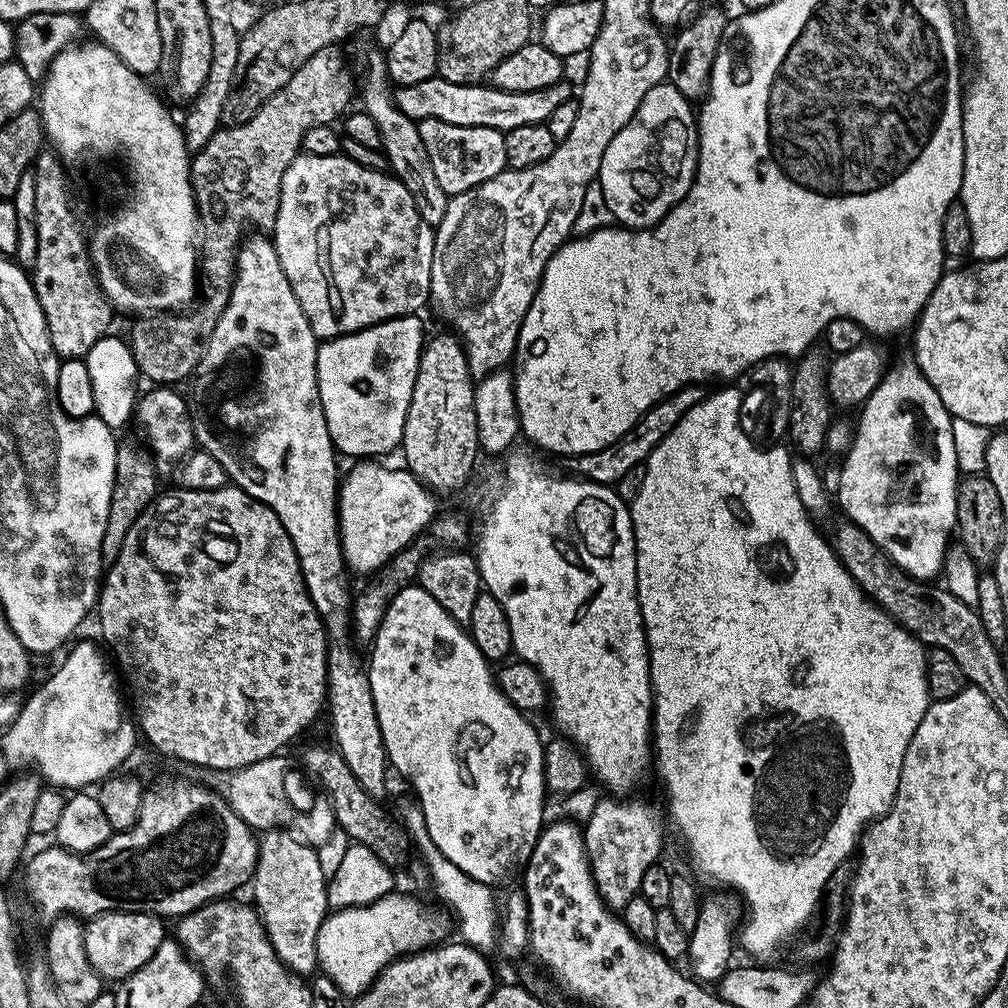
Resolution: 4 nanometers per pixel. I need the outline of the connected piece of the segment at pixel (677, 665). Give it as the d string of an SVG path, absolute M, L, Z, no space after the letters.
M736 386L721 388L724 389L713 396L712 393L705 395L704 400L658 442L644 464L646 482L642 482L638 498L630 502L632 533L636 539L636 597L648 639L654 768L664 779L672 820L681 838L688 843L688 852L697 870L714 883L733 888L737 892L735 895L748 903L748 917L745 920L743 917L738 932L739 947L741 944L756 959L753 961L772 962L776 951L811 921L834 870L849 859L851 852L853 855L857 851L864 829L892 807L906 746L910 746L910 738L914 738L914 730L918 730L918 722L922 722L930 703L926 682L928 653L925 645L861 590L840 563L831 543L816 533L817 525L803 508L795 489L793 453L787 447L759 448L740 429L740 407L744 400L739 390Z

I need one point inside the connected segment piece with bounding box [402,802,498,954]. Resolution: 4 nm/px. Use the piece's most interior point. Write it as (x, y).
(471, 901)

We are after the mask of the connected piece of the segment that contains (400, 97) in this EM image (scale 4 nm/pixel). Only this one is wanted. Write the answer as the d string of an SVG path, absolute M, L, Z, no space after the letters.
M439 74L426 78L422 82L413 84L401 84L395 89L396 105L406 118L414 121L424 119L441 119L442 122L453 123L454 126L464 127L490 127L491 130L509 132L518 126L530 126L531 124L542 124L548 121L550 114L554 114L557 106L562 106L562 102L573 99L574 88L567 82L551 84L542 90L526 90L525 92L507 92L501 88L494 88L487 83L459 84L458 82L446 82Z

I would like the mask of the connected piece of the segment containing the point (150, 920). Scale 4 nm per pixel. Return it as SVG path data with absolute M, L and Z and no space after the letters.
M103 912L84 924L84 946L90 966L105 982L119 982L133 976L154 958L154 950L166 939L165 921L152 912Z

